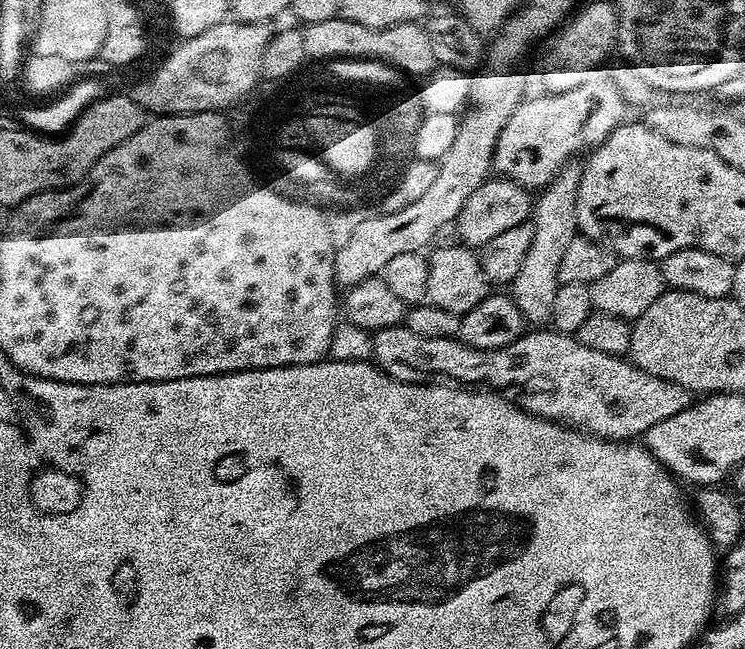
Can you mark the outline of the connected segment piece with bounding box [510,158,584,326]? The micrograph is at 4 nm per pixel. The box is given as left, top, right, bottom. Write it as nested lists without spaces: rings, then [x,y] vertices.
[[[573,158],[563,164],[558,174],[548,185],[539,189],[534,200],[530,222],[534,226],[534,238],[530,242],[530,250],[526,250],[526,258],[518,274],[514,274],[510,285],[512,301],[522,310],[525,321],[532,326],[544,326],[551,321],[554,310],[554,294],[560,289],[558,266],[562,266],[562,257],[570,242],[578,234],[576,226],[576,207],[578,206],[578,186],[584,173],[583,163]]]

